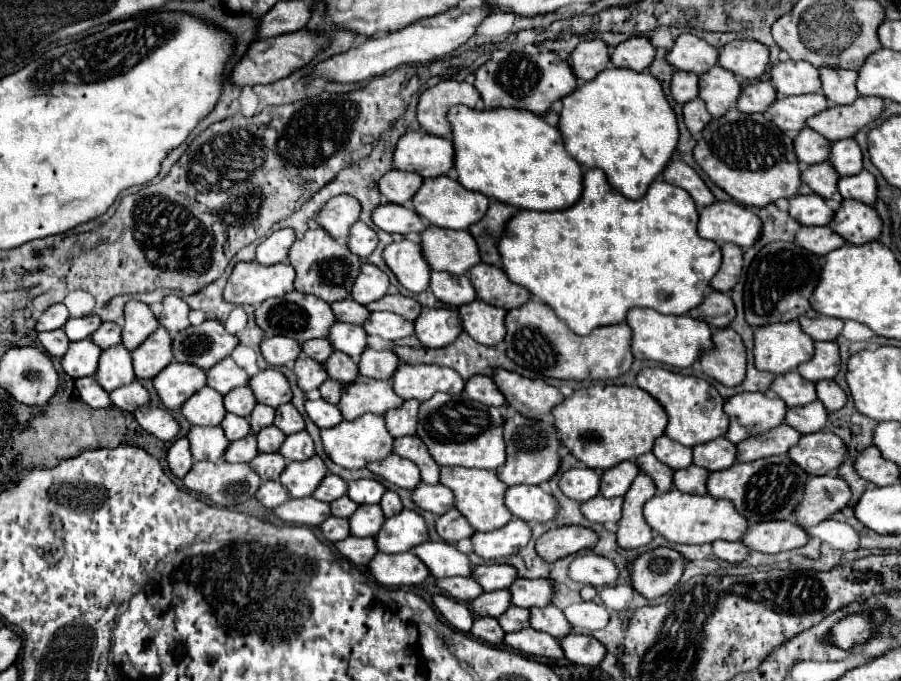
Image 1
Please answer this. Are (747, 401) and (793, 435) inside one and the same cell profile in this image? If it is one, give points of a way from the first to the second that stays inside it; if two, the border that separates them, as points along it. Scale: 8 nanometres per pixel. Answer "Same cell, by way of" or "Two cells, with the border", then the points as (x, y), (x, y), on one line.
Two cells, with the border (737, 445), (748, 438), (767, 434), (770, 430), (784, 423)

